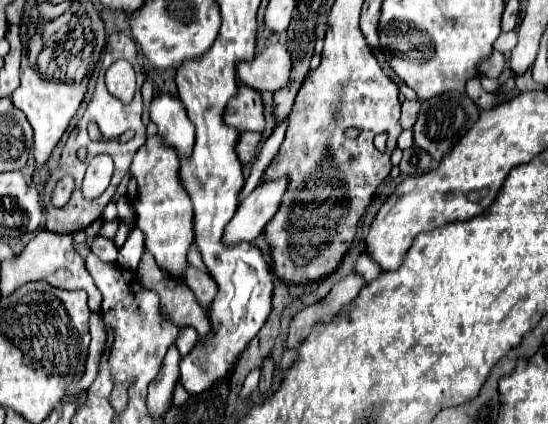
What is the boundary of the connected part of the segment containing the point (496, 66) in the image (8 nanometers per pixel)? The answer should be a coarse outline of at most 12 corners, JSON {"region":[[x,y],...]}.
{"region":[[494,51],[478,63],[478,71],[498,77],[506,65],[504,55]]}

